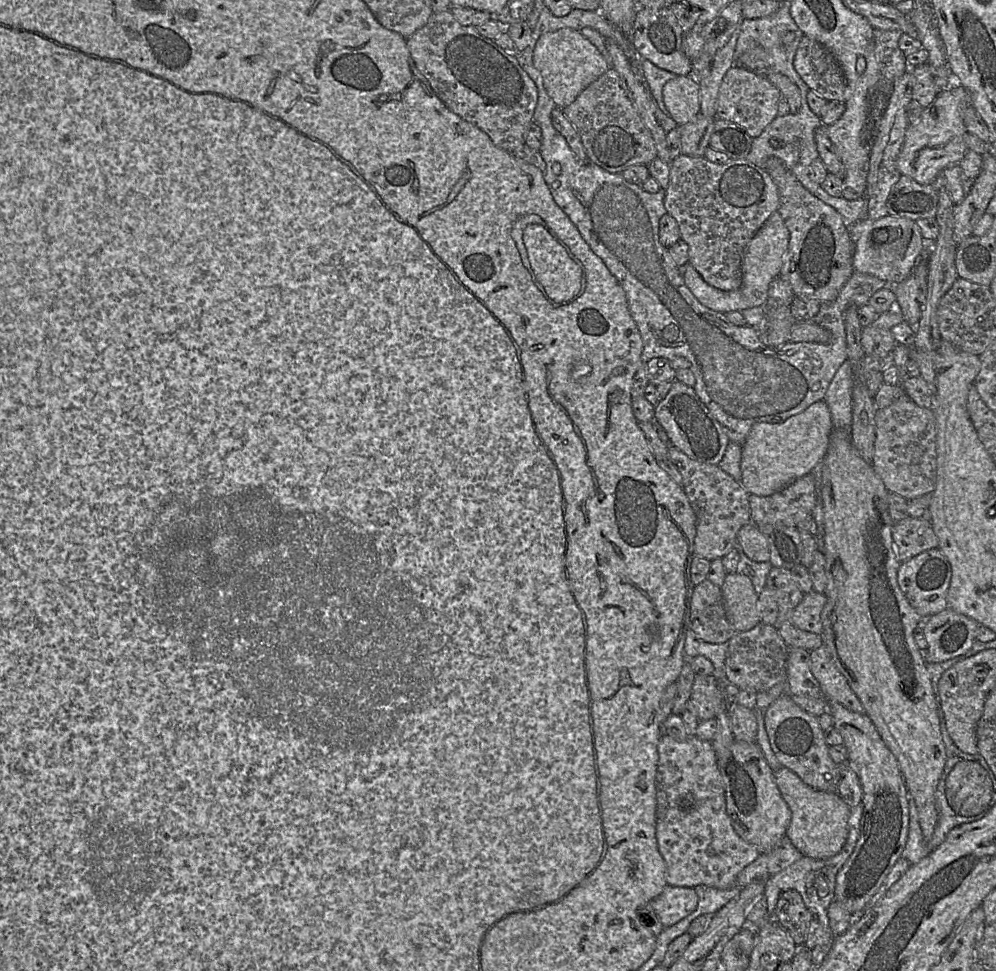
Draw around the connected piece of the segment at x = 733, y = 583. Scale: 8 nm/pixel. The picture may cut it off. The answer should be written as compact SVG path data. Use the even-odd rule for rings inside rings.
M728 573L721 586L728 622L736 632L744 632L761 623L757 610L758 594L746 575Z

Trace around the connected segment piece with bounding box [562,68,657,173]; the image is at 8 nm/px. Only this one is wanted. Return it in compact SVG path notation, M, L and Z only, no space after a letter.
M612 68L585 88L562 112L580 136L586 161L610 173L621 173L638 164L648 165L657 157L650 131L622 89L619 76Z

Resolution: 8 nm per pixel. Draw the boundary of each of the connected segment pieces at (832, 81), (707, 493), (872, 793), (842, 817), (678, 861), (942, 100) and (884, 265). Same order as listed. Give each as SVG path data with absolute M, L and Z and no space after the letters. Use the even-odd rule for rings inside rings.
M803 35L793 65L808 87L826 101L845 101L843 70L833 53L823 44Z
M672 445L668 446L668 458L682 476L682 487L697 518L695 555L709 561L722 559L737 546L740 528L751 523L749 493L718 465L693 460Z
M828 702L833 727L841 734L848 761L856 771L863 790L863 817L854 850L836 876L834 900L854 916L860 915L871 897L901 858L909 832L909 793L899 764L870 718Z
M785 767L774 771L775 782L791 810L786 836L802 854L812 859L827 859L838 854L847 839L850 807L837 792L822 792L806 785Z
M661 735L656 770L656 839L670 886L731 888L739 873L760 855L732 827L712 742L696 736L677 741Z
M952 84L939 92L930 105L923 108L915 123L909 123L896 160L901 175L928 185L932 184L935 177L945 168L962 160L968 150L964 142L966 130L962 119L962 107L967 103L969 95L966 89L959 84Z
M891 215L876 220L865 217L849 226L848 230L854 244L854 272L873 275L890 286L905 280L927 252L927 243L921 235L920 228L911 219ZM876 229L886 229L888 231L889 237L885 243L878 244L873 241L873 232Z

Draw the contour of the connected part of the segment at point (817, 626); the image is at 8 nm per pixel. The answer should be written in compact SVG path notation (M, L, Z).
M811 591L791 612L791 623L800 630L818 635L823 633L821 613L826 603L825 594Z

